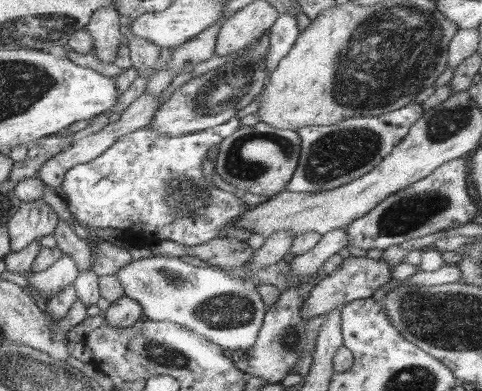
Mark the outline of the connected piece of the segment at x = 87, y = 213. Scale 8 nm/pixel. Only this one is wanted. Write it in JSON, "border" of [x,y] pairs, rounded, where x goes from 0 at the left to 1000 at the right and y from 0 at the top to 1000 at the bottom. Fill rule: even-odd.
{"border":[[[483,299],[463,320],[425,335],[353,350],[311,327],[311,320],[253,345],[201,407],[160,419],[135,448],[129,481],[139,504],[139,529],[170,573],[197,586],[245,586],[247,606],[270,629],[295,632],[295,619],[353,614],[390,632],[425,624],[442,611],[485,609],[510,616],[523,593],[488,578],[488,563],[519,529],[502,519],[490,496],[461,488],[436,458],[423,460],[415,414],[429,404],[432,384],[473,353],[498,325],[498,304]]]}

